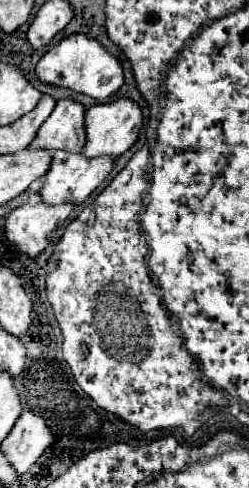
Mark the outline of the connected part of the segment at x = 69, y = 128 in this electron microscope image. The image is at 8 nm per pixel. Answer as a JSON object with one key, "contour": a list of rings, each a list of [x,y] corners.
{"contour":[[[71,99],[57,101],[53,113],[39,127],[35,139],[31,141],[31,149],[47,149],[47,151],[71,151],[79,153],[83,147],[83,115],[85,107]]]}

